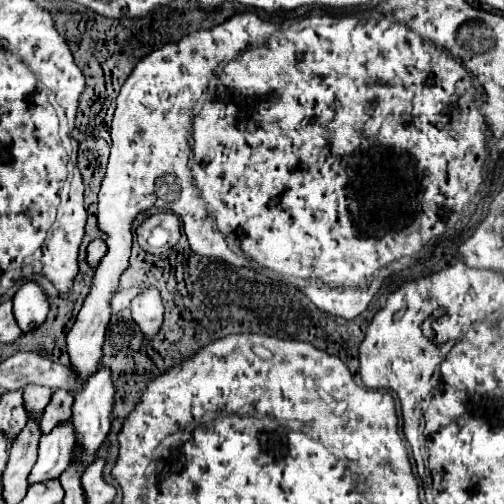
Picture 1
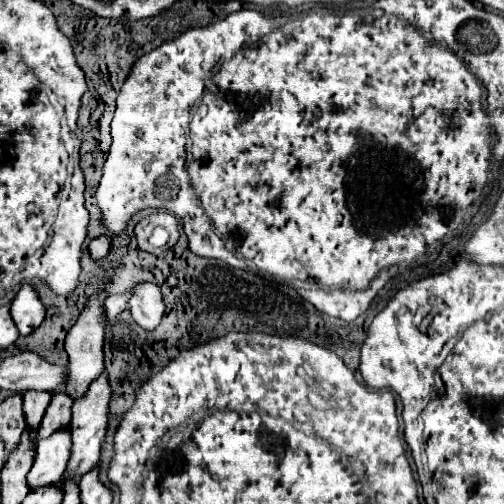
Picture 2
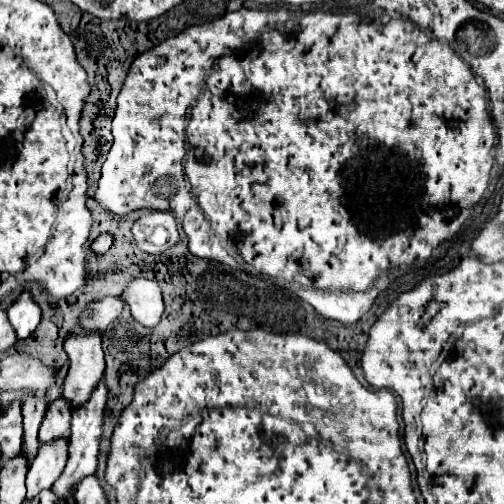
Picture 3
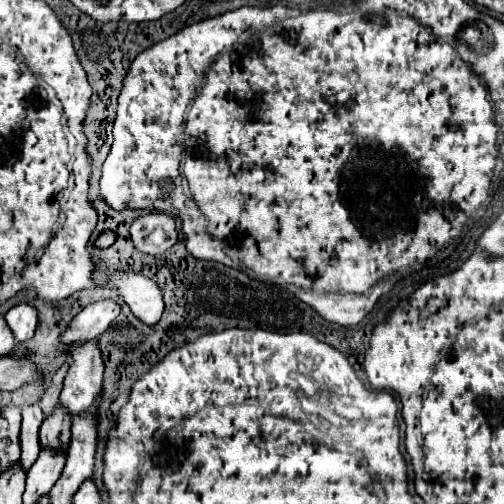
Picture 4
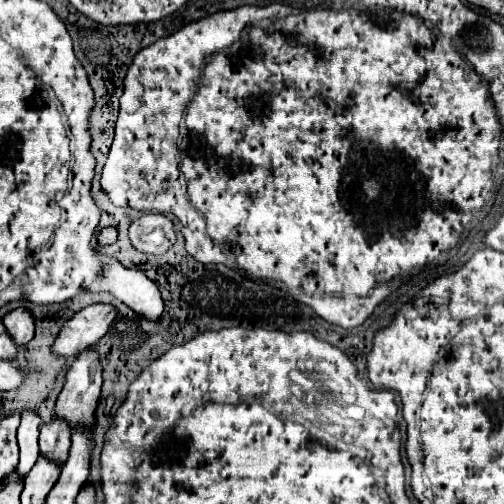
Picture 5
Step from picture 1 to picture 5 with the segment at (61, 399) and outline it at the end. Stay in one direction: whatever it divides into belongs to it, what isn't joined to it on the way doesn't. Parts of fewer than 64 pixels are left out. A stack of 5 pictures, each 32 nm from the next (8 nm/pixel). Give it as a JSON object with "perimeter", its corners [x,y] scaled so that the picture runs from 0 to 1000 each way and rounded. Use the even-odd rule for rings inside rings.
{"perimeter":[[[119,829],[87,837],[79,849],[79,901],[127,917],[139,893],[139,841]]]}

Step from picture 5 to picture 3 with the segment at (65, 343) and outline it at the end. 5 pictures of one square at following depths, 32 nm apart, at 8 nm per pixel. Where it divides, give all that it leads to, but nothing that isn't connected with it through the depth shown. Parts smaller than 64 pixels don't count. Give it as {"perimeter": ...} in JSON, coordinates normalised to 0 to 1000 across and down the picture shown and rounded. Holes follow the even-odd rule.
{"perimeter":[[[210,587],[198,599],[175,603],[175,611],[159,627],[159,643],[167,651],[206,655],[222,635],[234,631],[242,611],[246,611],[246,591],[242,587]]]}

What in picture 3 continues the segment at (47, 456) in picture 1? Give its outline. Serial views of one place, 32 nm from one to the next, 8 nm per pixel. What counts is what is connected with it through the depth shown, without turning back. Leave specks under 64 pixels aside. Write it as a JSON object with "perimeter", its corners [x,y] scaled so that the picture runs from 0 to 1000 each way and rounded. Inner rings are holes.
{"perimeter":[[[99,873],[95,881],[79,877],[79,897],[60,921],[52,944],[52,988],[71,984],[87,968],[103,968],[103,960],[127,937],[127,921],[135,913],[135,873]]]}

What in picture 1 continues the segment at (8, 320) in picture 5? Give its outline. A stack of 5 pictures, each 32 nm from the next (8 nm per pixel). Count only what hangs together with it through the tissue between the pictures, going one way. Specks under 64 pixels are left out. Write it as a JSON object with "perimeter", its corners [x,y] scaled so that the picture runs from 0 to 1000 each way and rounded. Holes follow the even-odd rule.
{"perimeter":[[[67,556],[48,560],[28,587],[28,627],[44,659],[60,659],[79,647],[99,615],[99,599],[83,567]]]}

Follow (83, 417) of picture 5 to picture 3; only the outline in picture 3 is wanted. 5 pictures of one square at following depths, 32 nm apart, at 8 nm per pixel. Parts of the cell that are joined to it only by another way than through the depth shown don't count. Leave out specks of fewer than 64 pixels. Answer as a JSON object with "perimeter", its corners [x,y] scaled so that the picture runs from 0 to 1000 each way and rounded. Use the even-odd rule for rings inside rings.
{"perimeter":[[[167,659],[167,667],[143,667],[127,679],[127,694],[139,710],[135,746],[127,754],[123,786],[159,806],[179,790],[183,770],[206,742],[202,659]]]}

